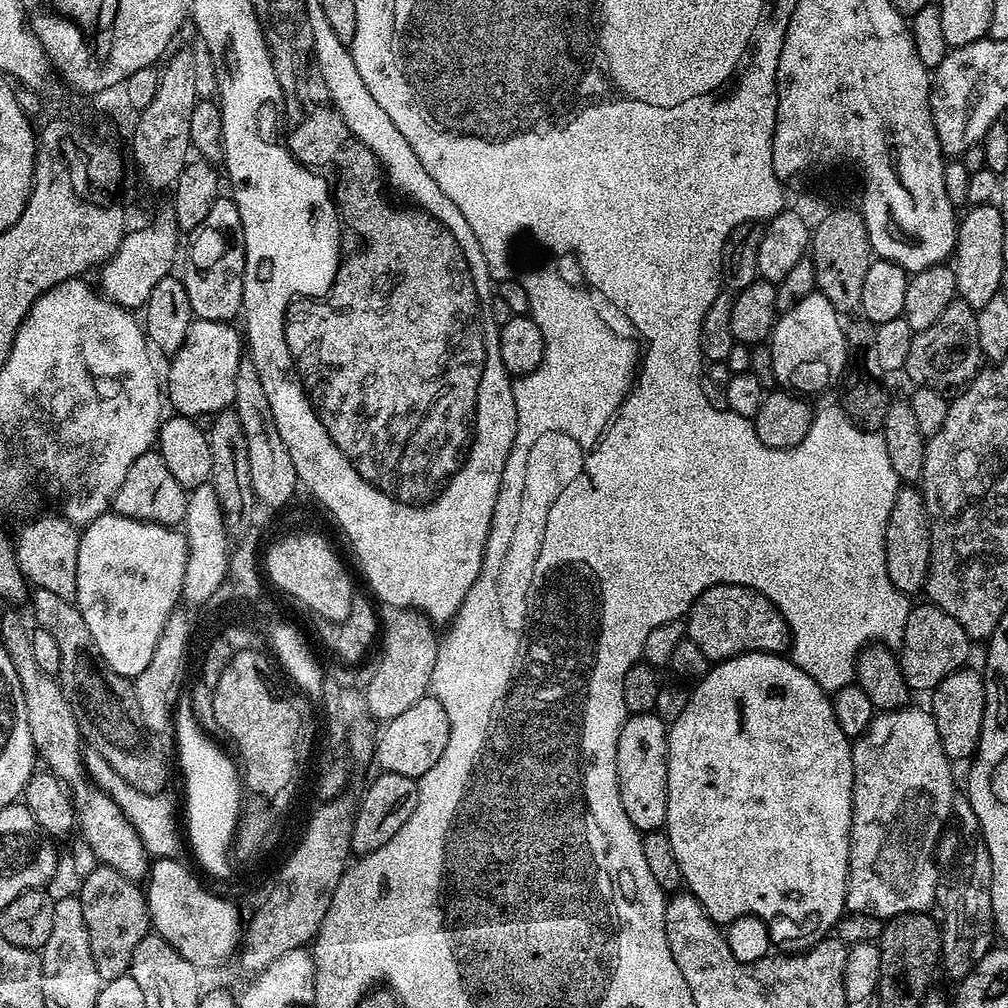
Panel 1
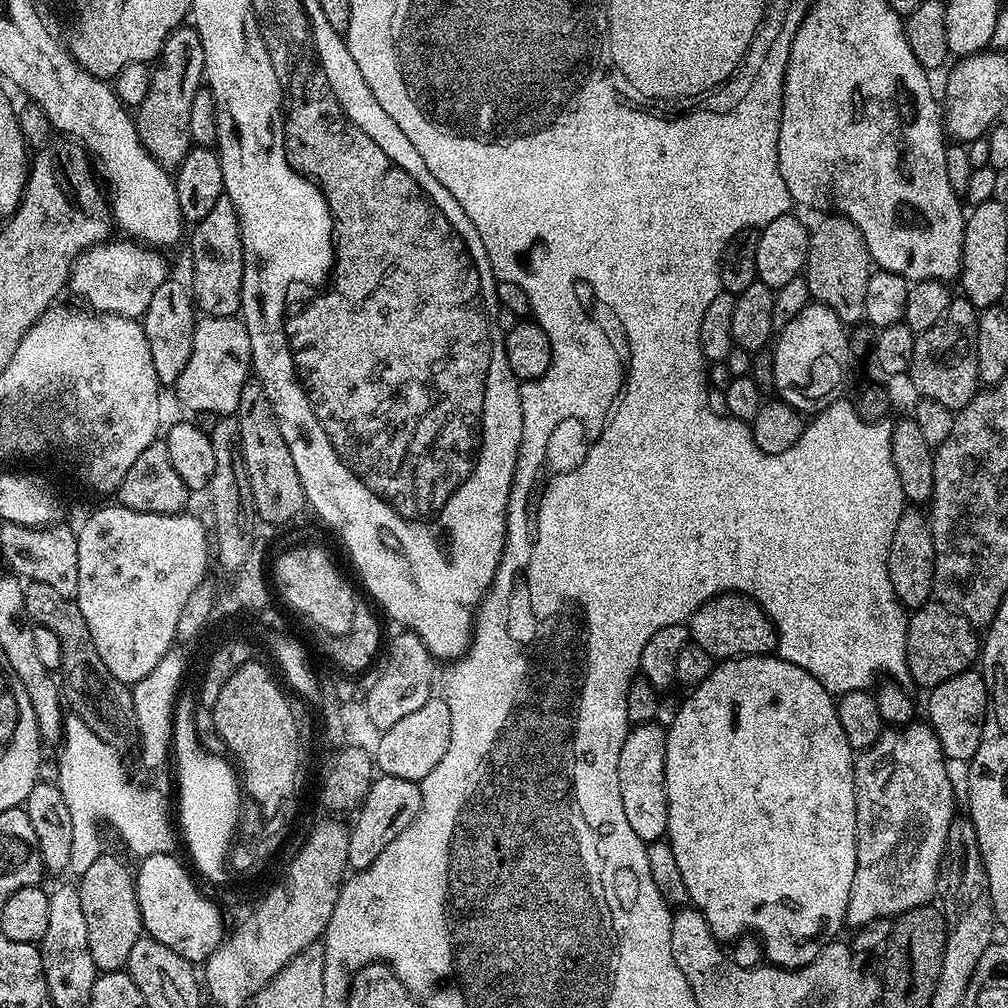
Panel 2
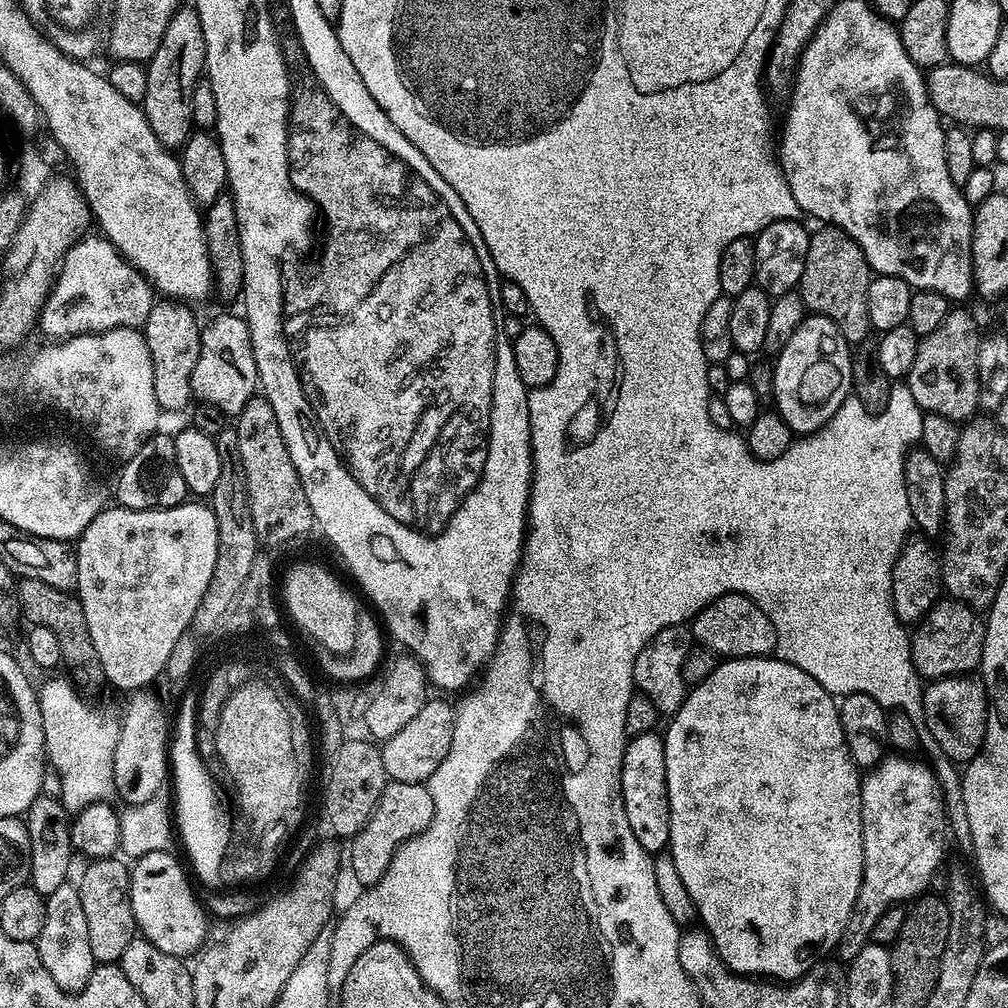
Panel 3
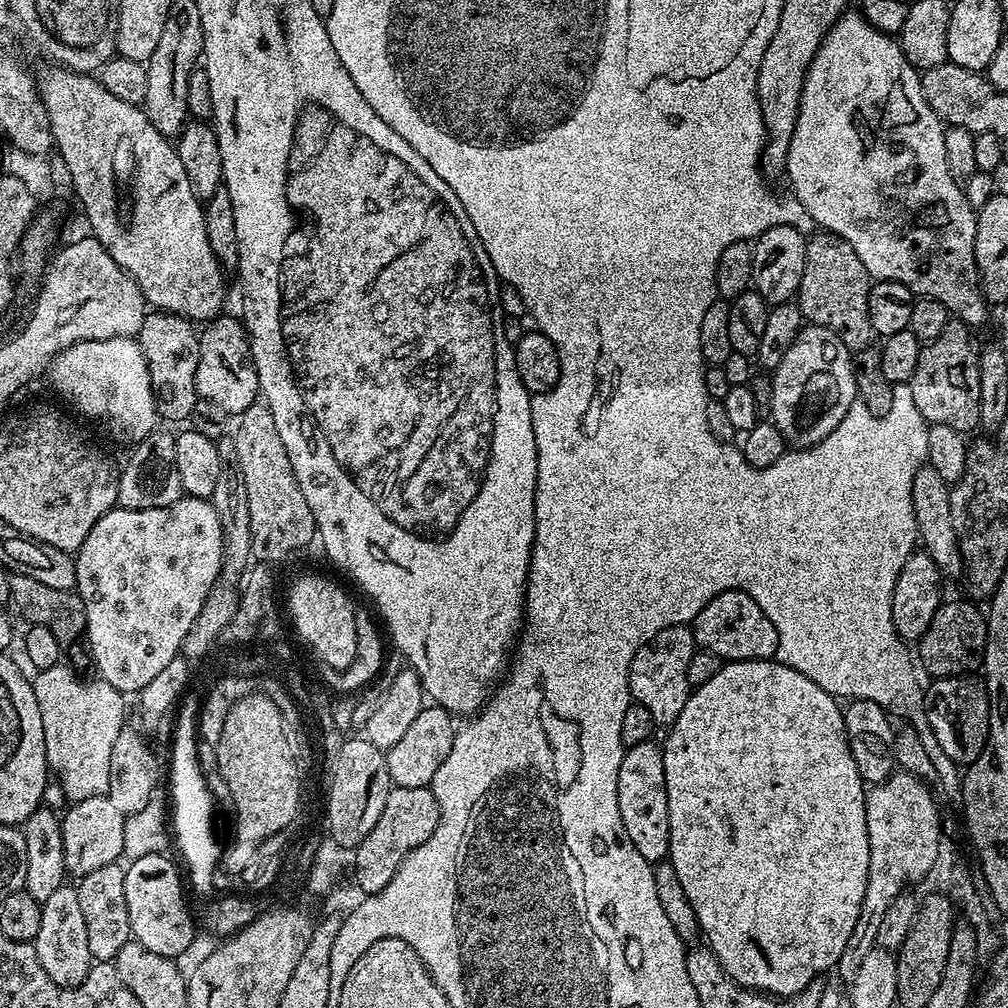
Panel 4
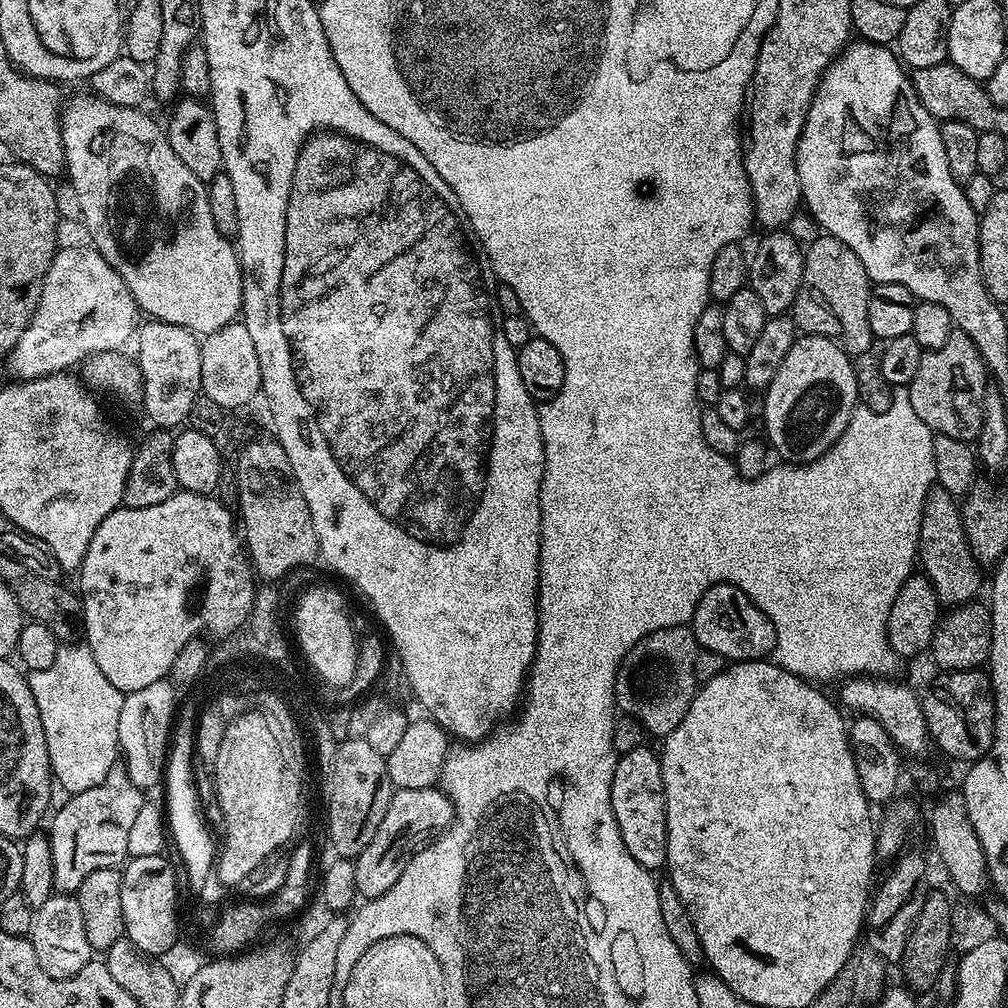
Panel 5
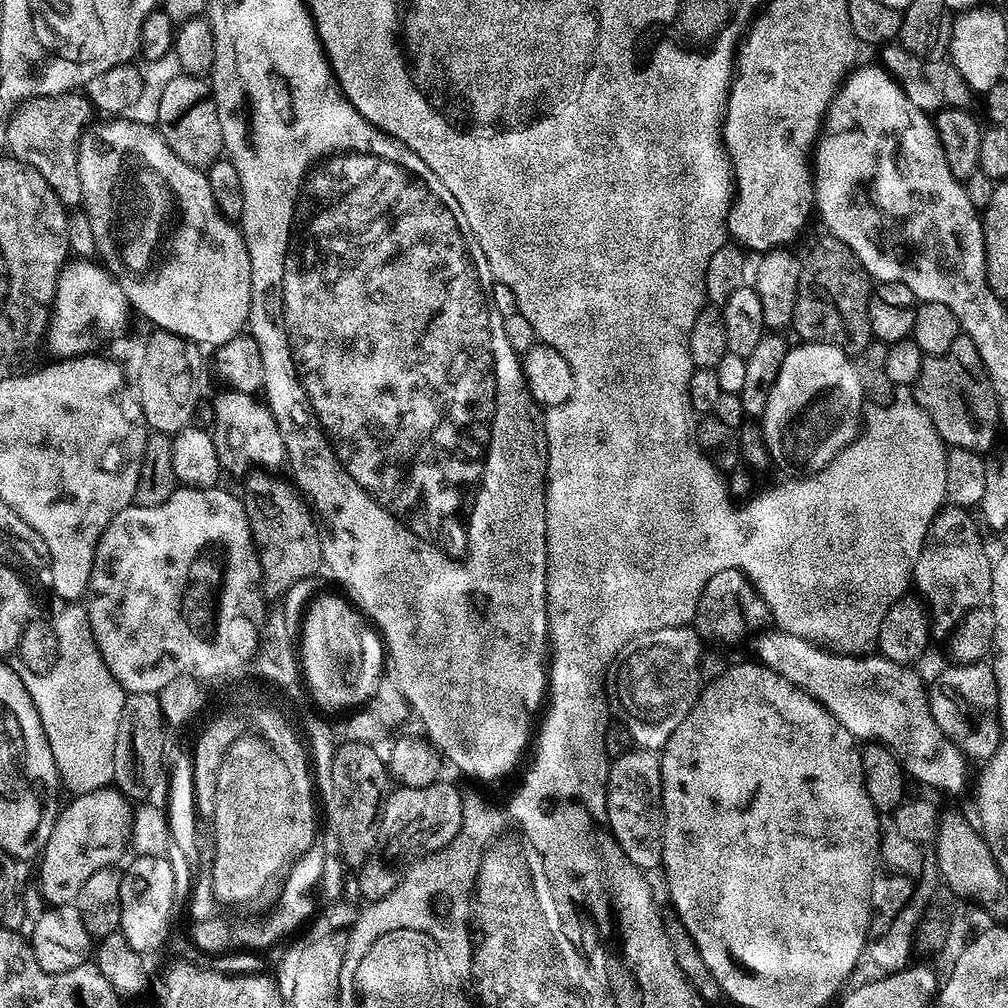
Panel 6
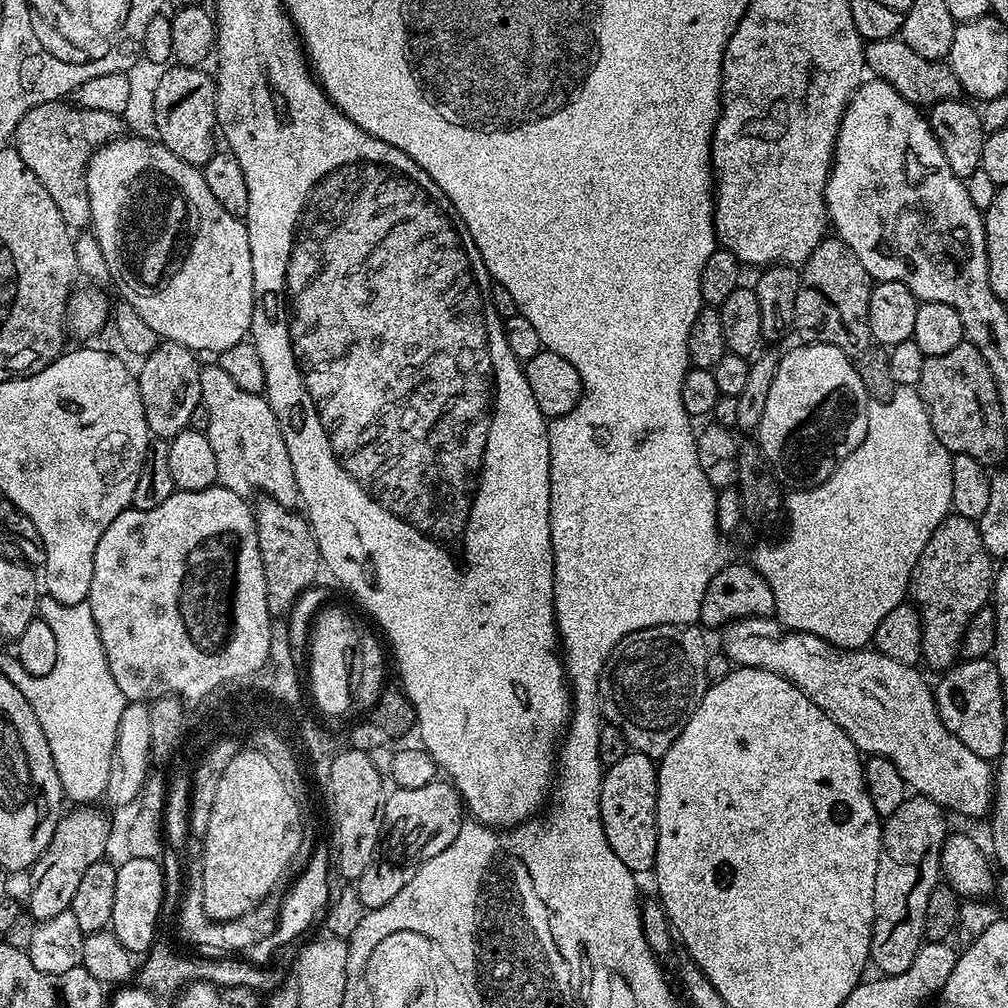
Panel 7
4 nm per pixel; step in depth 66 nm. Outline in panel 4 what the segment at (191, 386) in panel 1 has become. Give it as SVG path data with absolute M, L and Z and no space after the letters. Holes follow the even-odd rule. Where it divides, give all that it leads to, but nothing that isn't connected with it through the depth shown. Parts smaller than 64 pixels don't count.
M221 314L199 333L200 353L196 371L196 395L213 401L230 414L245 412L257 403L261 395L258 374L252 357L252 345L248 342L248 329L239 319Z

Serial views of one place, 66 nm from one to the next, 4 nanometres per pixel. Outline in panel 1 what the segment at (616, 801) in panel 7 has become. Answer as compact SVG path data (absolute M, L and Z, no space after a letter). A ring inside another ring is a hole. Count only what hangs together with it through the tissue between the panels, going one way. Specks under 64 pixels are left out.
M655 711L638 712L629 715L618 734L618 754L616 769L618 770L618 790L622 798L622 810L626 810L626 818L643 834L659 832L666 825L666 810L668 809L668 730L665 723Z

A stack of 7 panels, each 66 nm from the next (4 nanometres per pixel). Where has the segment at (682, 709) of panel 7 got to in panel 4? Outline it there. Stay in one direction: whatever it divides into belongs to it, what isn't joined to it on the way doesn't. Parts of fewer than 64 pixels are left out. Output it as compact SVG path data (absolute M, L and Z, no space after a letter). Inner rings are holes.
M679 624L654 634L654 638L647 640L638 654L634 654L634 662L630 662L628 691L635 703L650 710L653 725L671 726L678 714L682 714L682 706L686 706L688 701L688 671L692 668L692 655L695 652L698 652L698 645L691 627Z

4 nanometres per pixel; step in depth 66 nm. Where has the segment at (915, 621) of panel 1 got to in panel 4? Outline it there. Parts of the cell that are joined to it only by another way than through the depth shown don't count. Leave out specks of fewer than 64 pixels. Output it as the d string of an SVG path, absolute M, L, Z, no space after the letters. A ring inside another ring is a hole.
M947 601L941 603L939 610L935 612L926 634L916 646L919 663L930 674L929 677L940 679L944 676L970 674L981 667L985 642L988 640L987 619L983 611L978 611L978 606L972 604Z

